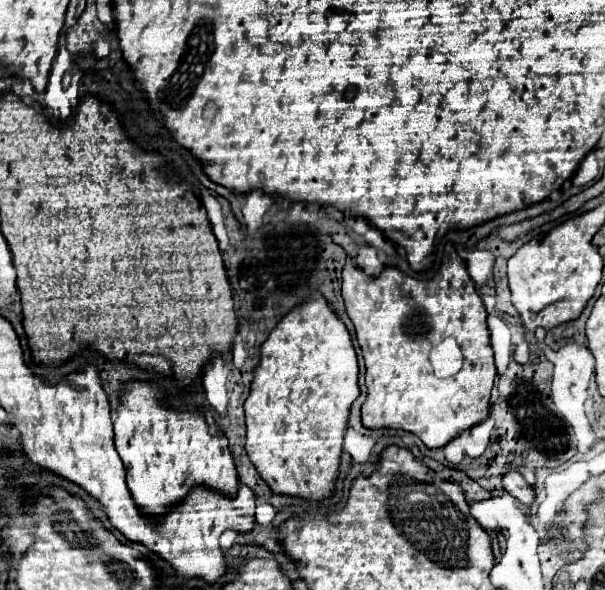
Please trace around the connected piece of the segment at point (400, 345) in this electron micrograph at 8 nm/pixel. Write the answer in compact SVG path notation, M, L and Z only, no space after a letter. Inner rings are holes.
M352 260L342 268L342 298L356 328L356 338L366 364L368 398L362 404L362 424L366 428L402 428L420 436L428 448L440 448L460 432L476 426L488 416L490 390L496 366L486 328L486 308L476 284L470 280L463 262L445 261L428 282L410 278L396 266L386 266L378 276L368 276ZM446 336L454 336L462 348L462 368L452 378L436 378L428 360L430 350Z

